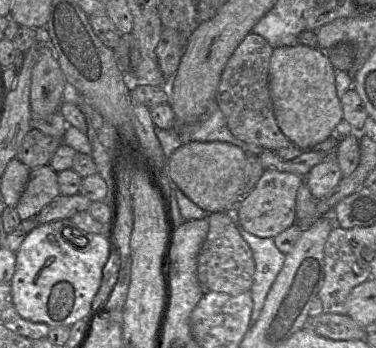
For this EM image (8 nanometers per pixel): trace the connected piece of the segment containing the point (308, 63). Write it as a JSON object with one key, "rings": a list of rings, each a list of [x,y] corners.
{"rings":[[[301,43],[273,48],[269,64],[269,88],[274,115],[282,133],[301,150],[312,149],[335,134],[336,127],[343,120],[342,107],[335,83],[336,69],[327,52],[318,47]]]}

